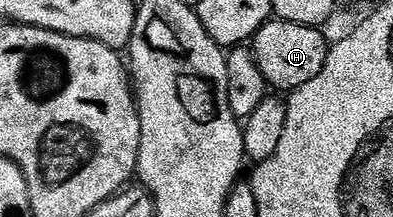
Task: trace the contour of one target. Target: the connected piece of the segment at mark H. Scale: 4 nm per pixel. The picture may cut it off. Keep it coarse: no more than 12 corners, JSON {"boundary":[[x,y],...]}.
{"boundary":[[270,19],[251,42],[277,91],[311,83],[331,48],[320,28]]}

